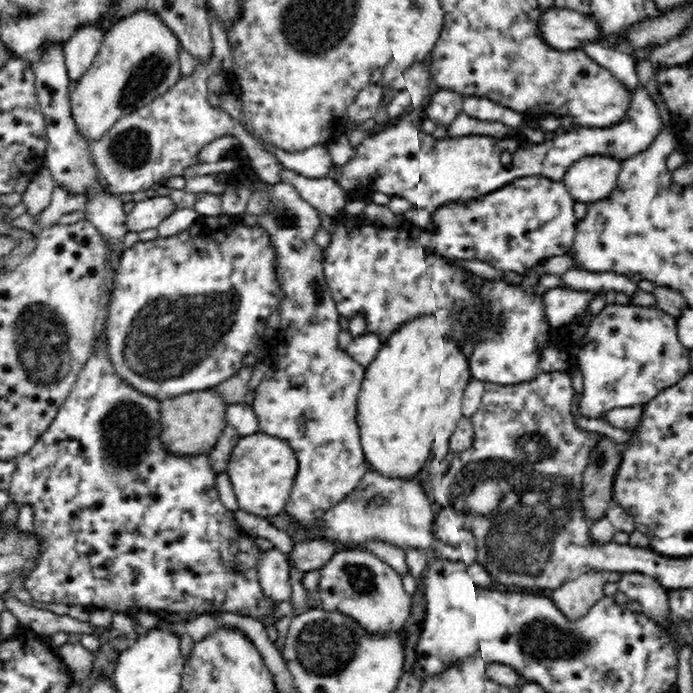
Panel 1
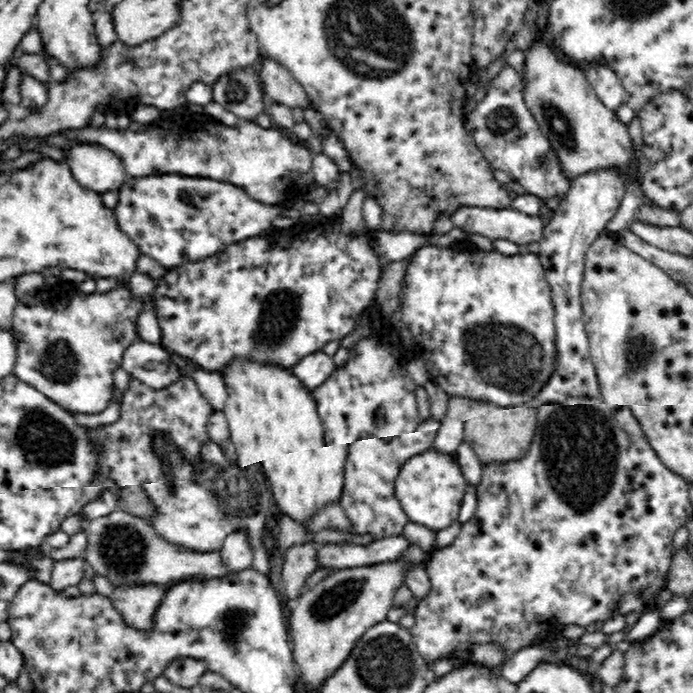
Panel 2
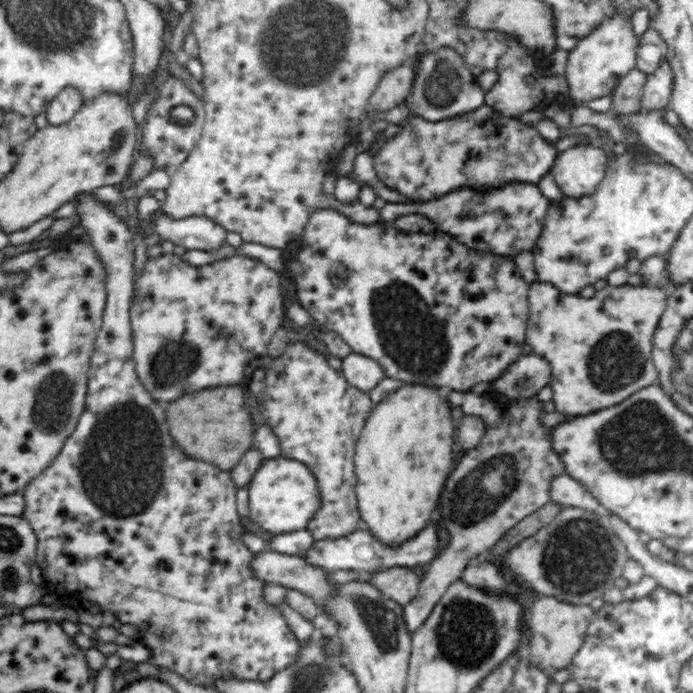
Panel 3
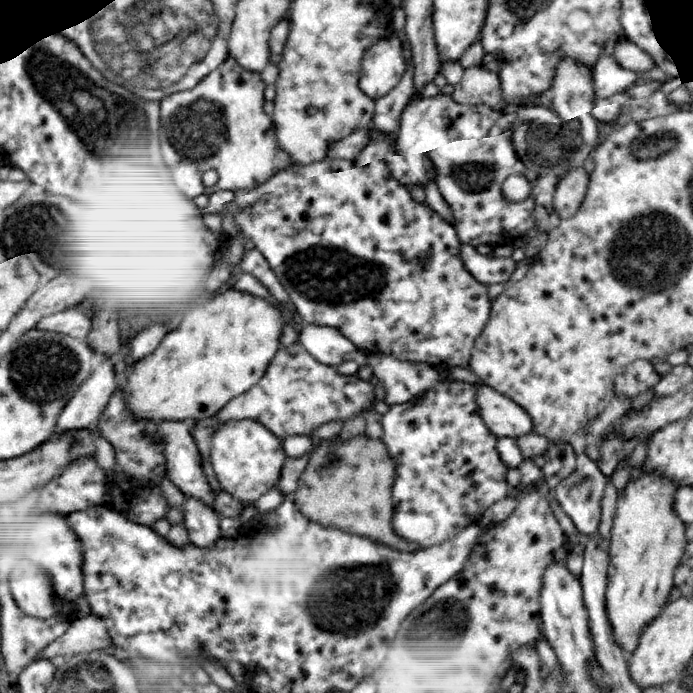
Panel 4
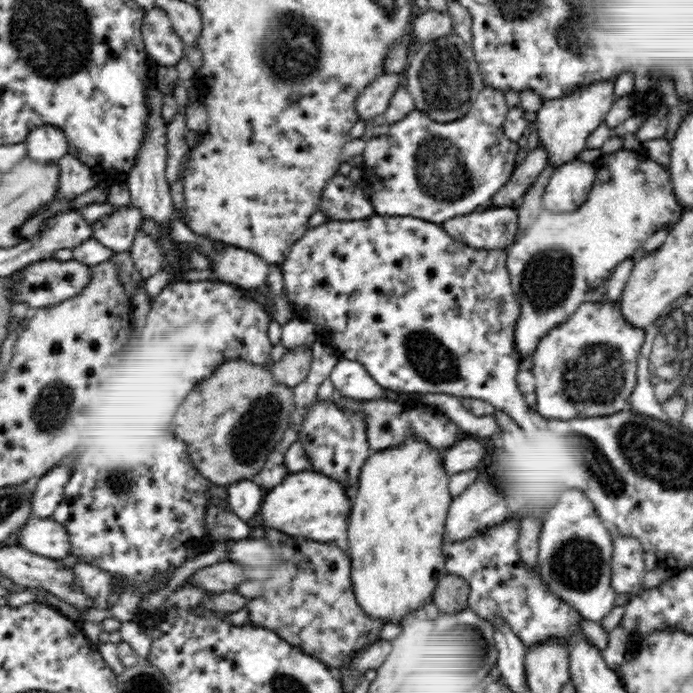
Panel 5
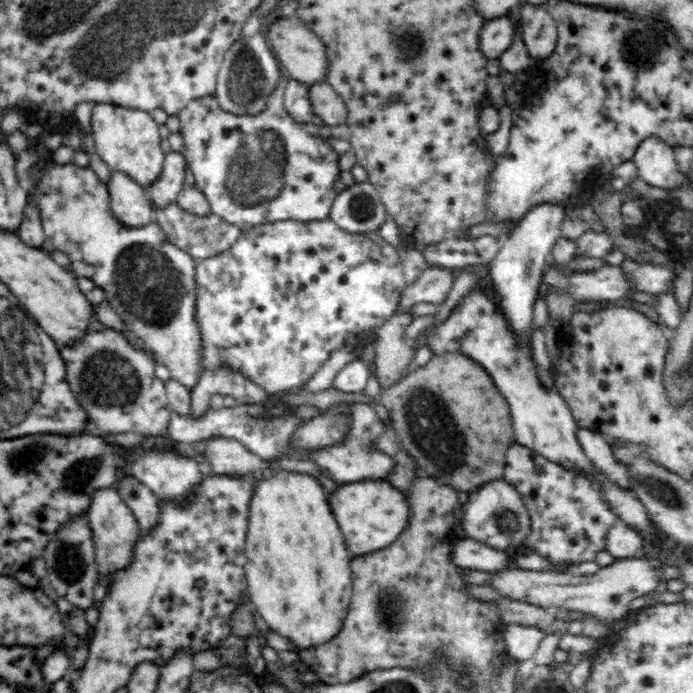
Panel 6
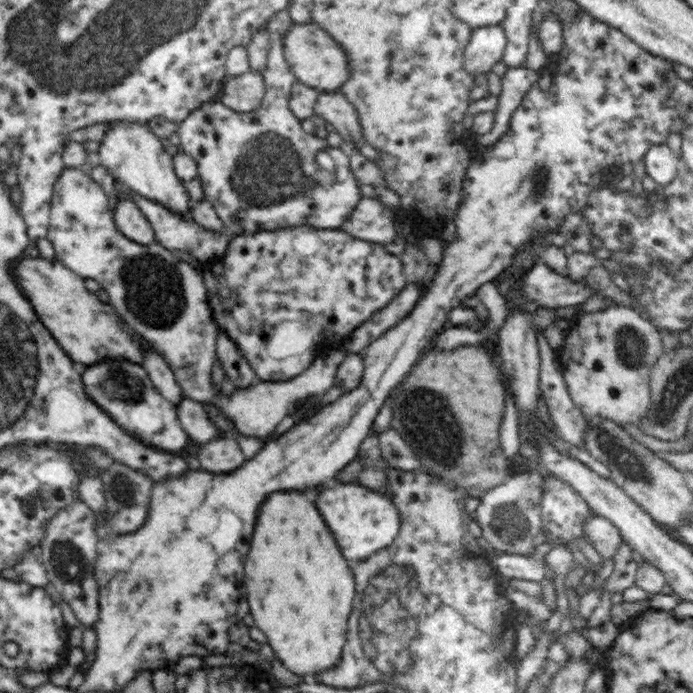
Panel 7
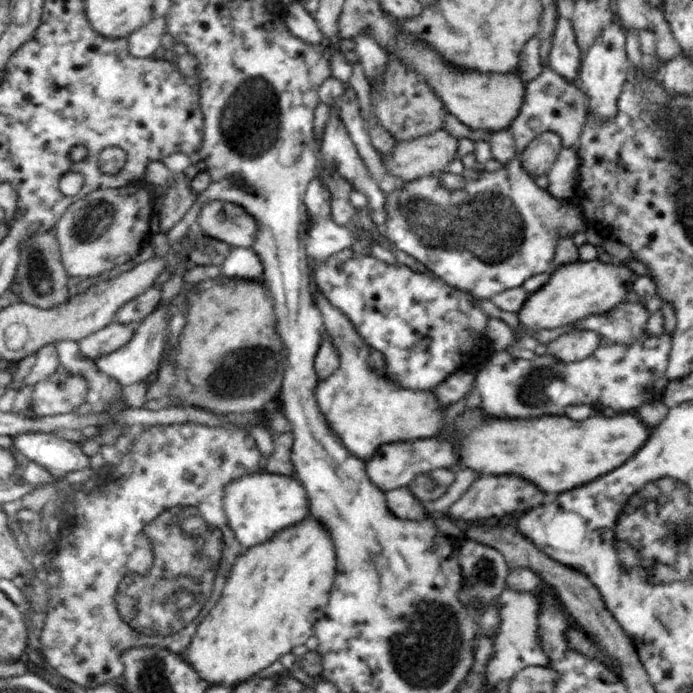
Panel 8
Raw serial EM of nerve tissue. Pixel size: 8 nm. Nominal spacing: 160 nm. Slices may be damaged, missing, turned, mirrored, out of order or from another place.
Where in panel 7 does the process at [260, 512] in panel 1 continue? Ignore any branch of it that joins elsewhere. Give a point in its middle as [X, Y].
[364, 522]

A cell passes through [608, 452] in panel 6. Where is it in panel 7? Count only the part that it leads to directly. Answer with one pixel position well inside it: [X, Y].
[569, 423]

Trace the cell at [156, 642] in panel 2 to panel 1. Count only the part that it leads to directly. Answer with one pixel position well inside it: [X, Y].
[615, 660]

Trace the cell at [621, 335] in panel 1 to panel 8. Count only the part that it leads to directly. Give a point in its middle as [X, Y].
[487, 496]

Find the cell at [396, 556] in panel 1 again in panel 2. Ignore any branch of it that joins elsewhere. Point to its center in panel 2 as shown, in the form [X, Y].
[333, 556]

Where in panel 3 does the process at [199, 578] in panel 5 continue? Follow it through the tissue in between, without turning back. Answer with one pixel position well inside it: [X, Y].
[377, 647]

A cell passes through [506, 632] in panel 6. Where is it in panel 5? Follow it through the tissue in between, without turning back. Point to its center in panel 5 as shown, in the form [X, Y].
[92, 581]

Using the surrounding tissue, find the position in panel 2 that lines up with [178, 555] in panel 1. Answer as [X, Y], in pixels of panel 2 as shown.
[524, 565]

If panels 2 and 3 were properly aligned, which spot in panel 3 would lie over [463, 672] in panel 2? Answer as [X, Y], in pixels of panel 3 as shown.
[241, 673]

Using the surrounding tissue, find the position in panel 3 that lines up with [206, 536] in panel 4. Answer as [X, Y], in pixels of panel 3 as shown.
[242, 571]

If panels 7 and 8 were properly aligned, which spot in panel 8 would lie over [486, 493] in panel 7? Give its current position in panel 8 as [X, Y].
[154, 413]

